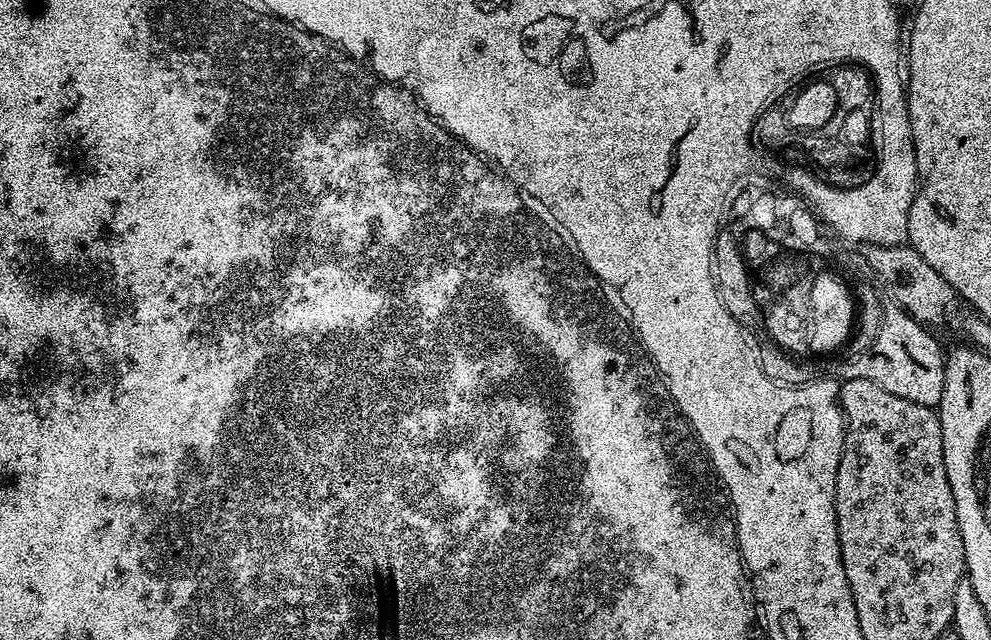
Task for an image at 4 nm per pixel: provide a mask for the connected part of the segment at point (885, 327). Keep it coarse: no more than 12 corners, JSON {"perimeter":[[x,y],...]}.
{"perimeter":[[895,302],[872,345],[841,366],[906,402],[936,408],[945,349]]}

